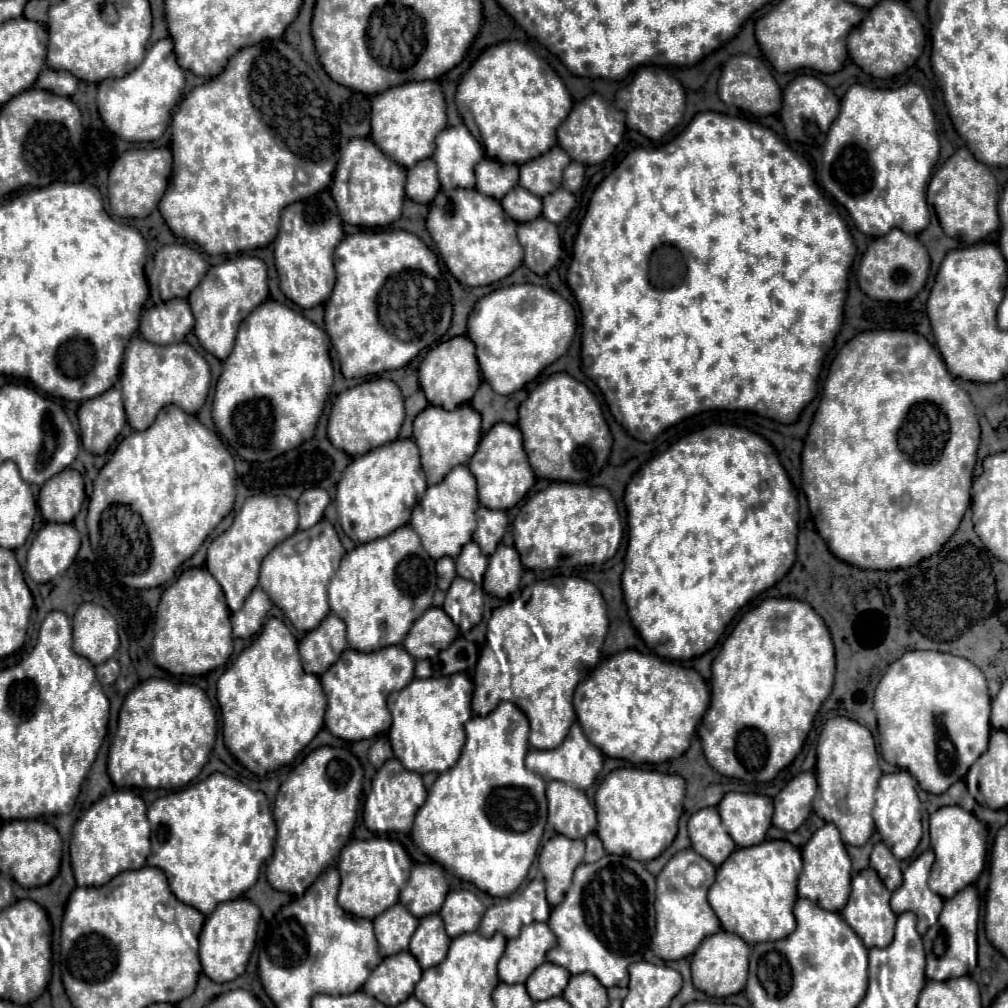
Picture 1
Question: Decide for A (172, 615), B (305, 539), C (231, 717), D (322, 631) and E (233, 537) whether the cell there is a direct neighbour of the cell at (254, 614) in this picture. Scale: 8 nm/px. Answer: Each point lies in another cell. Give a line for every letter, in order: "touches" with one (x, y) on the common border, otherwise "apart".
A: touches (231, 626)
B: touches (266, 594)
C: touches (260, 629)
D: apart
E: touches (244, 600)

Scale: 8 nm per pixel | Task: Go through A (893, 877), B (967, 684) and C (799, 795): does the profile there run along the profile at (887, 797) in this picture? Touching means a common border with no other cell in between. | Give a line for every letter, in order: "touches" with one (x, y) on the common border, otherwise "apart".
A: touches (891, 851)
B: touches (910, 774)
C: apart

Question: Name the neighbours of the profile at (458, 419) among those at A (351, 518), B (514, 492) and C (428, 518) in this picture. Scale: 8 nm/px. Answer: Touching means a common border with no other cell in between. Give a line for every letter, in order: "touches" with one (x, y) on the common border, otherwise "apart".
A: touches (420, 459)
B: touches (476, 448)
C: touches (446, 473)

